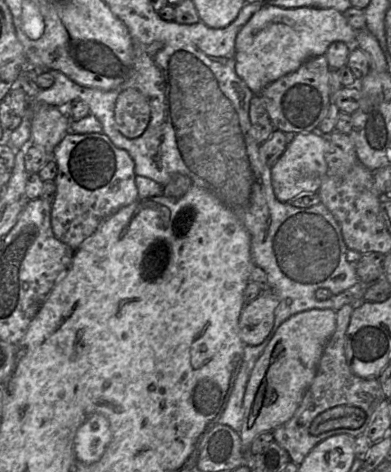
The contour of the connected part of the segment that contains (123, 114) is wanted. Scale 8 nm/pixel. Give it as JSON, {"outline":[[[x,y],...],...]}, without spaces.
{"outline":[[[134,87],[124,88],[115,102],[115,121],[120,133],[127,138],[143,134],[150,121],[150,105]]]}

